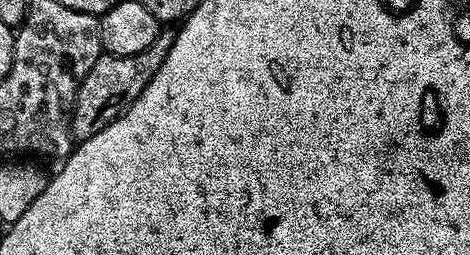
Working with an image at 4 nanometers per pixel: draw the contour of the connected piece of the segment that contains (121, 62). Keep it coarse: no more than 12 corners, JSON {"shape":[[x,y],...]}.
{"shape":[[177,40],[103,53],[79,84],[69,132],[90,143],[147,92]]}

